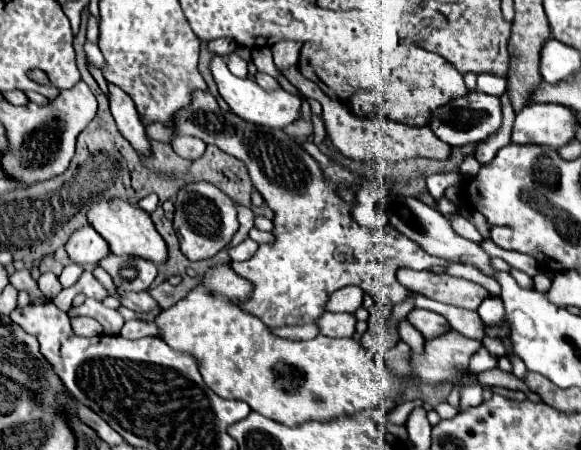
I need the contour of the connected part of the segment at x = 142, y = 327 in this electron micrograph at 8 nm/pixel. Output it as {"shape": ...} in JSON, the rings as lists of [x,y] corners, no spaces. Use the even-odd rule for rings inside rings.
{"shape":[[[126,321],[122,331],[120,331],[122,337],[128,337],[128,339],[140,339],[140,337],[158,337],[158,329],[154,323],[146,323],[146,321]]]}

